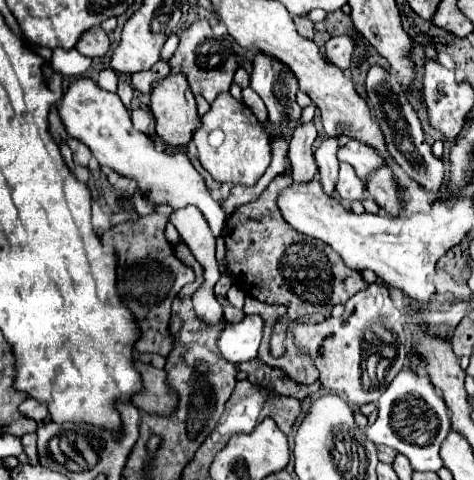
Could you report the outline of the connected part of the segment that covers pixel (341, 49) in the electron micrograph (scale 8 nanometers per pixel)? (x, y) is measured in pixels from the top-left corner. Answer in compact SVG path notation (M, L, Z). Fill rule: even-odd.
M340 35L340 37L332 37L326 43L326 59L330 59L330 63L350 69L352 65L352 53L354 53L356 41L350 35Z

